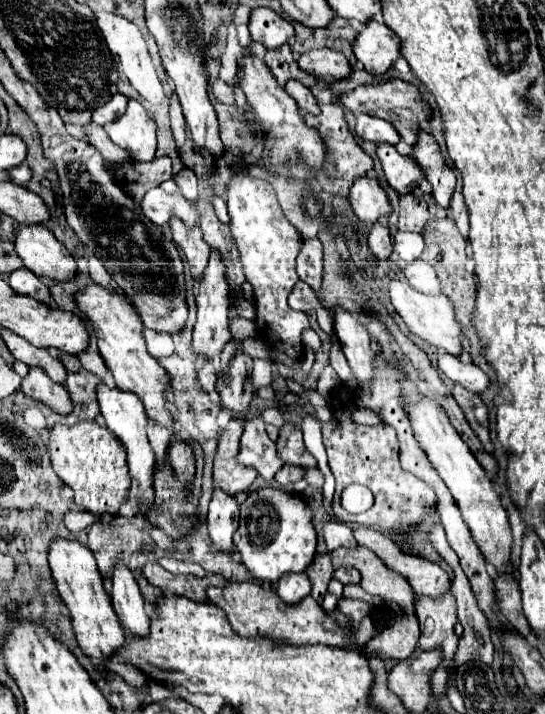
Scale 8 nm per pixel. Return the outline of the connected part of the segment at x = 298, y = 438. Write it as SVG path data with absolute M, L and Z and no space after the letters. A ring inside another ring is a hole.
M284 424L280 428L280 436L276 440L278 456L284 464L292 466L316 466L314 456L306 450L302 442L302 432L294 424Z

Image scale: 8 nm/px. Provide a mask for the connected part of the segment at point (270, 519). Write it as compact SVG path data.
M262 486L254 492L248 494L244 504L240 506L240 526L238 532L234 534L234 546L240 552L242 564L248 568L248 572L262 582L274 584L278 582L278 596L284 604L298 604L302 598L310 594L310 580L306 580L304 570L312 564L316 556L316 532L312 526L312 510L306 506L302 498L298 498L292 492L284 492L278 486Z

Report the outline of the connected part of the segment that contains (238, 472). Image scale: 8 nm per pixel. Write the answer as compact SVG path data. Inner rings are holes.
M232 420L222 432L214 456L214 484L230 496L248 490L250 484L256 480L256 472L250 472L250 468L242 468L240 464L236 464L240 436L242 426L238 424L238 420Z

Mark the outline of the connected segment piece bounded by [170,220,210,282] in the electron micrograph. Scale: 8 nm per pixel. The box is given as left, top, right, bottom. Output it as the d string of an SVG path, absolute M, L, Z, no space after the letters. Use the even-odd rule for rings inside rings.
M180 220L170 222L172 234L174 234L174 242L184 250L190 272L194 274L194 280L202 280L202 272L208 266L208 258L210 258L210 248L208 244L202 240L202 232L200 228L194 228L194 232L186 232L186 228L182 228Z

